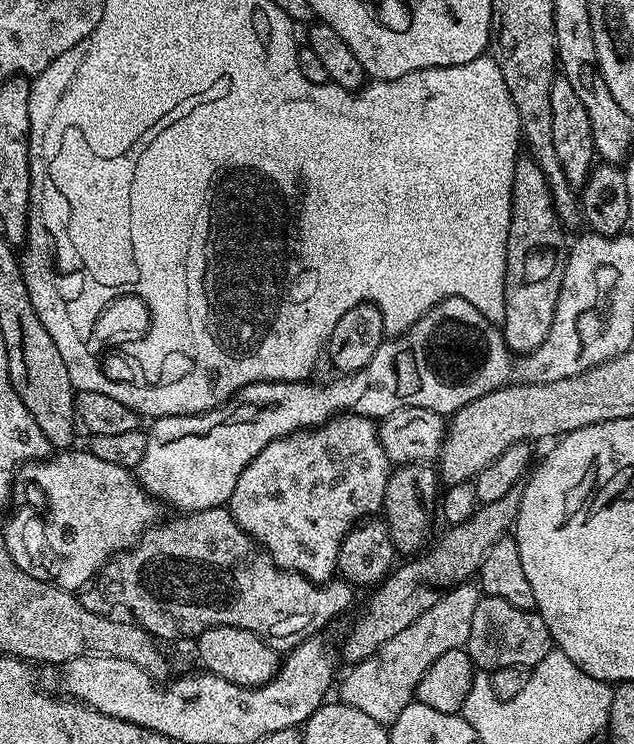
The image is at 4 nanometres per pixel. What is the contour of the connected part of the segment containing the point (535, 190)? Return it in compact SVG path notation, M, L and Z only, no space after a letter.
M524 154L514 166L512 217L506 242L506 278L504 279L504 319L502 331L509 352L533 352L550 334L558 294L562 290L564 266L568 263L565 229L550 194L548 176L542 174L535 159Z

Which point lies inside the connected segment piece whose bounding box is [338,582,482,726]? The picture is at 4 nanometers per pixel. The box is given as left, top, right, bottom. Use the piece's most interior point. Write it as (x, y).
(381, 686)

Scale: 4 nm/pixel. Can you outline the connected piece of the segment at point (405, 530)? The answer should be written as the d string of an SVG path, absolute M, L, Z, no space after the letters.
M428 462L402 464L389 475L382 516L390 530L390 538L394 542L397 553L416 554L429 543L432 515L437 515L438 512L436 484L438 485L437 469Z

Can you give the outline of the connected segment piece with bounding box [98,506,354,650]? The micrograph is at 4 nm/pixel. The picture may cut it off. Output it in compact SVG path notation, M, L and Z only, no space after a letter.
M227 507L208 508L205 512L189 512L187 514L177 515L177 520L168 520L157 523L148 529L139 540L130 548L124 549L123 552L117 552L98 573L98 585L116 604L121 604L124 608L132 611L131 619L139 624L141 628L147 630L149 636L157 641L176 640L179 636L189 636L195 638L201 636L206 630L210 630L214 626L238 626L242 630L250 630L254 634L261 636L263 640L277 650L291 650L299 646L303 640L323 633L324 627L335 618L339 612L344 612L352 604L353 585L349 584L343 578L333 578L324 584L315 584L313 580L307 580L302 574L292 572L288 568L280 568L270 558L270 554L265 552L263 548L257 544L250 534L246 534L246 530L242 530L238 526L238 522L232 517L232 513Z

